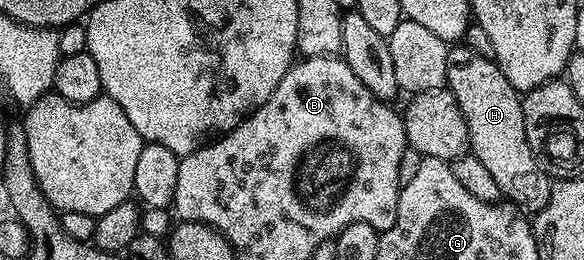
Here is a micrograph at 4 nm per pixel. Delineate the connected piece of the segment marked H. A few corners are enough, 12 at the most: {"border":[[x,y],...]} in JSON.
{"border":[[488,56],[450,63],[471,154],[502,197],[547,206],[522,97]]}

